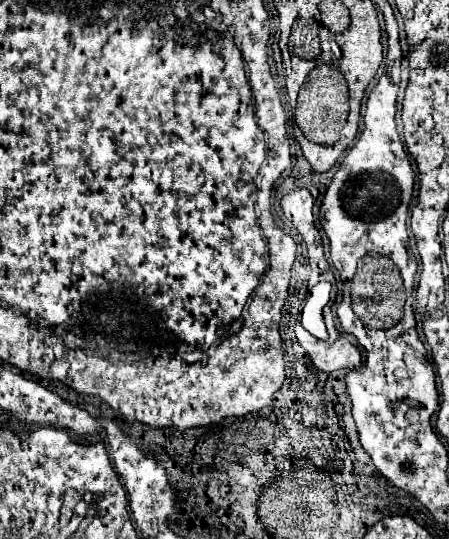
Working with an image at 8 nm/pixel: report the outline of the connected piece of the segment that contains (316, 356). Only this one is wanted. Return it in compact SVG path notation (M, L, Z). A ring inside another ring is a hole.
M302 333L302 347L310 355L314 367L324 373L332 373L338 369L354 369L360 367L362 361L358 347L344 339L340 333L328 337L326 341L316 339L310 333Z

